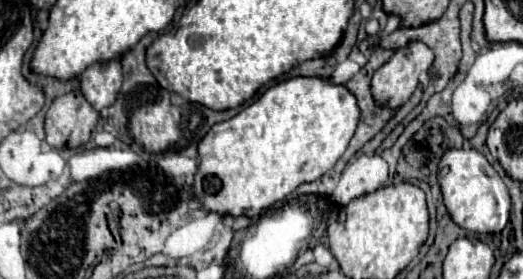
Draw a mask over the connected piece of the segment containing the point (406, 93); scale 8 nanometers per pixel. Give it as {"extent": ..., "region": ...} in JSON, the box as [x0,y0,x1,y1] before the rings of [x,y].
{"extent":[371,40,435,106],"region":[[[411,40],[407,46],[395,50],[391,60],[381,66],[371,82],[371,92],[377,106],[403,106],[419,84],[419,74],[429,72],[435,54],[427,44]]]}

